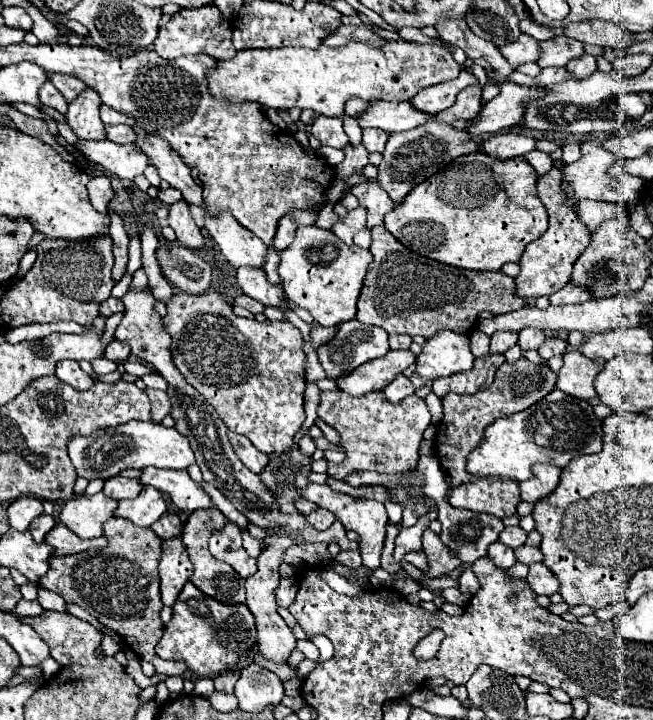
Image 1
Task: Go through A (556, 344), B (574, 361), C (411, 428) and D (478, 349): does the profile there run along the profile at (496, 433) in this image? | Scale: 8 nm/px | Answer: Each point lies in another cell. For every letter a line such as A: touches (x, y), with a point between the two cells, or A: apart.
A: apart
B: touches (570, 395)
C: apart
D: apart

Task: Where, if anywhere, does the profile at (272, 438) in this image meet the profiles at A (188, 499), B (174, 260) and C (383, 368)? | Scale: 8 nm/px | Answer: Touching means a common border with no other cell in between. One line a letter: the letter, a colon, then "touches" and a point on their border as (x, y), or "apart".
A: apart
B: touches (193, 293)
C: apart

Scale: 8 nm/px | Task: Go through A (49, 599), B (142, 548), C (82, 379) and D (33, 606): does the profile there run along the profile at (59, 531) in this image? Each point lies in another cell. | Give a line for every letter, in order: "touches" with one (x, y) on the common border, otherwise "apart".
A: apart
B: touches (85, 550)
C: apart
D: apart

